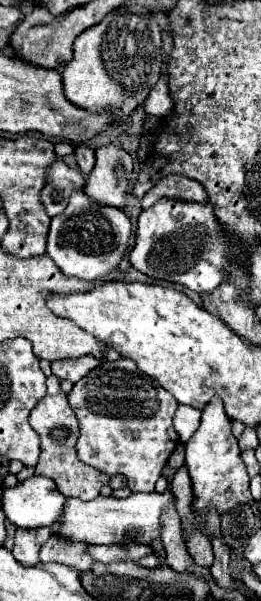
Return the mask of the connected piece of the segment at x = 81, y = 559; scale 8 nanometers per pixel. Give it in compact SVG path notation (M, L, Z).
M50 537L48 543L44 543L40 551L40 563L61 563L68 565L78 573L88 571L92 567L92 557L88 553L87 543L72 543L72 541L60 541L56 537Z

